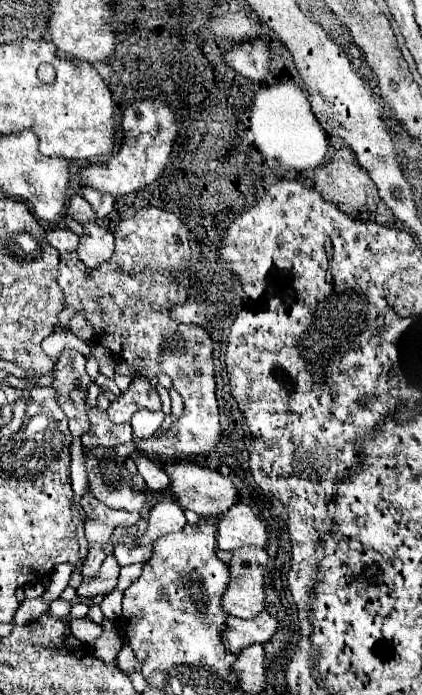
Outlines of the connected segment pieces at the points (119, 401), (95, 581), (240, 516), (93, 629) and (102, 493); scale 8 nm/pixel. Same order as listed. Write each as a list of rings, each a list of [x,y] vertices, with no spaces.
[[[136,374],[130,382],[130,386],[118,394],[114,402],[110,402],[108,418],[112,422],[130,422],[132,414],[138,408],[148,408],[148,410],[160,410],[162,402],[156,392],[156,386],[152,386],[144,376]]]
[[[108,554],[98,570],[98,574],[88,582],[82,582],[76,592],[79,598],[92,598],[100,594],[113,591],[118,583],[120,566],[114,558],[114,554]]]
[[[242,502],[228,508],[218,522],[218,548],[234,550],[242,546],[266,548],[268,532],[260,518]]]
[[[88,618],[70,620],[70,630],[72,630],[72,634],[74,634],[78,640],[82,640],[82,642],[86,642],[86,644],[94,642],[94,640],[102,634],[102,628],[100,628],[98,624],[94,624],[92,620],[88,620]]]
[[[98,447],[84,450],[83,456],[88,472],[88,490],[100,502],[128,512],[142,510],[146,498],[142,492],[132,492],[132,474],[124,468],[124,460],[116,456],[114,449]]]

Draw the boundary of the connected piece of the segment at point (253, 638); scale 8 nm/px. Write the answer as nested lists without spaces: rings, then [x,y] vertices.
[[[260,612],[254,620],[242,620],[236,616],[228,616],[222,628],[222,644],[228,652],[238,654],[242,648],[254,644],[254,642],[268,642],[272,634],[276,632],[278,622],[268,614]]]

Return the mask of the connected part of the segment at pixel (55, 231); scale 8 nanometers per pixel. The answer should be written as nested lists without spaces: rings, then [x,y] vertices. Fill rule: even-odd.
[[[56,224],[56,226],[52,226],[50,230],[46,230],[46,240],[48,240],[60,254],[64,254],[64,252],[70,252],[70,250],[76,250],[80,236],[76,236],[74,232],[70,232],[64,224]]]

